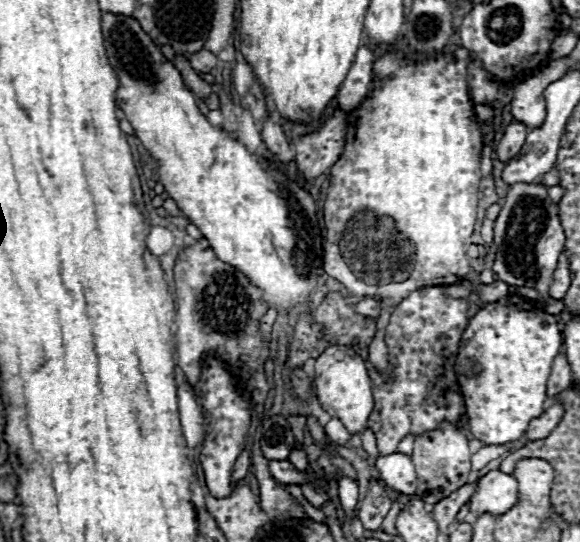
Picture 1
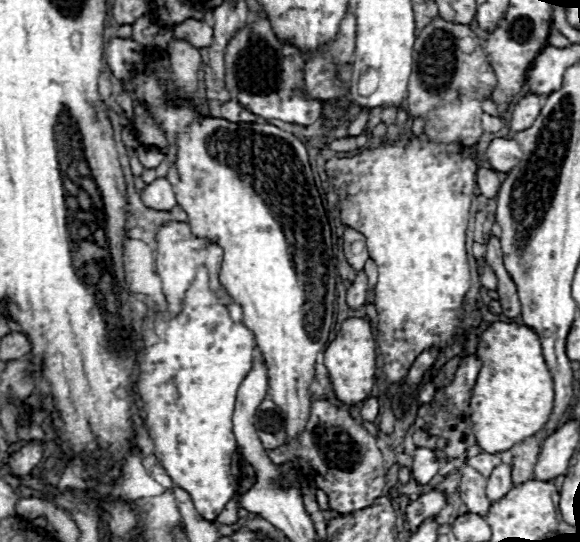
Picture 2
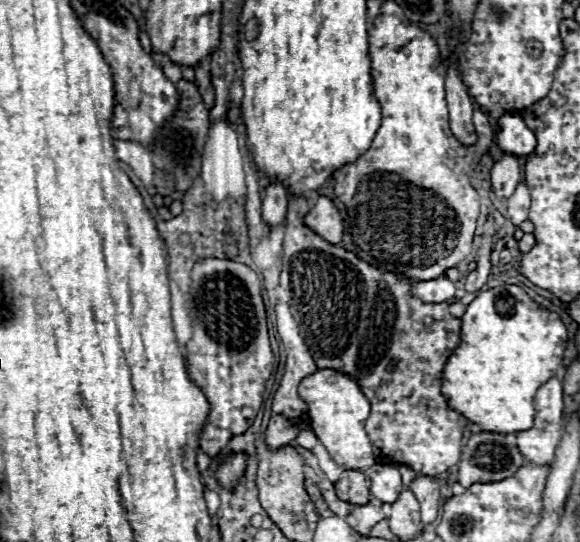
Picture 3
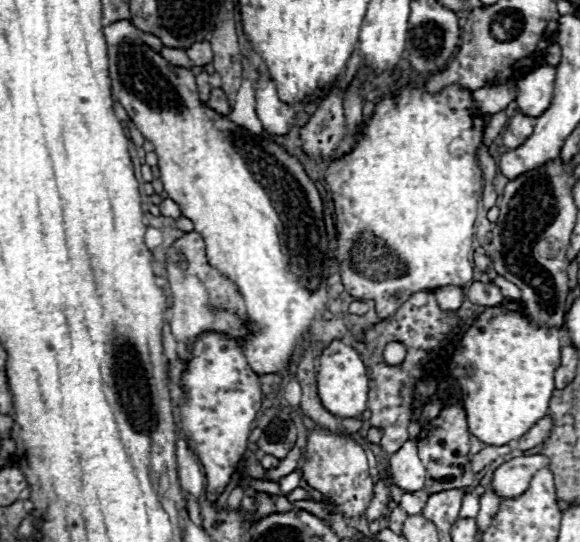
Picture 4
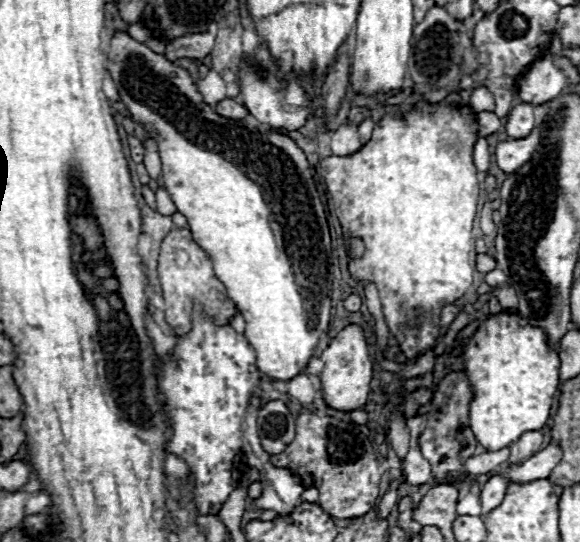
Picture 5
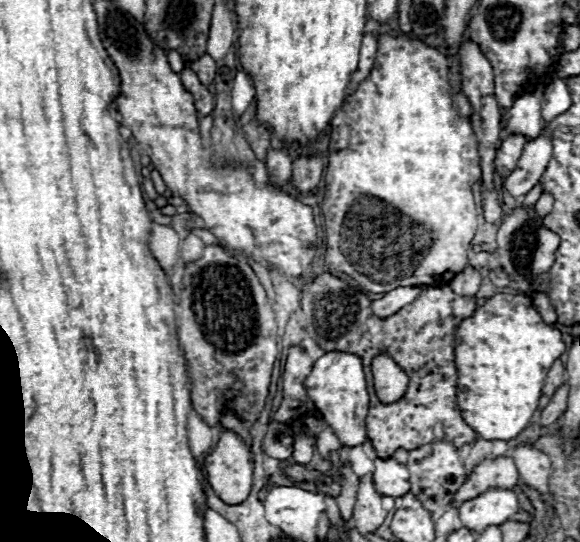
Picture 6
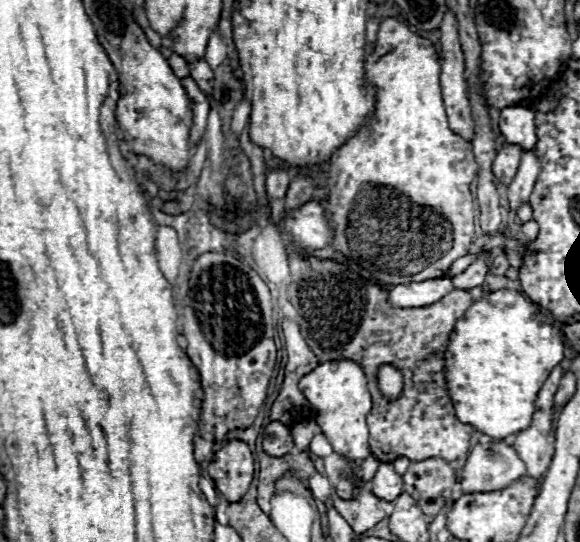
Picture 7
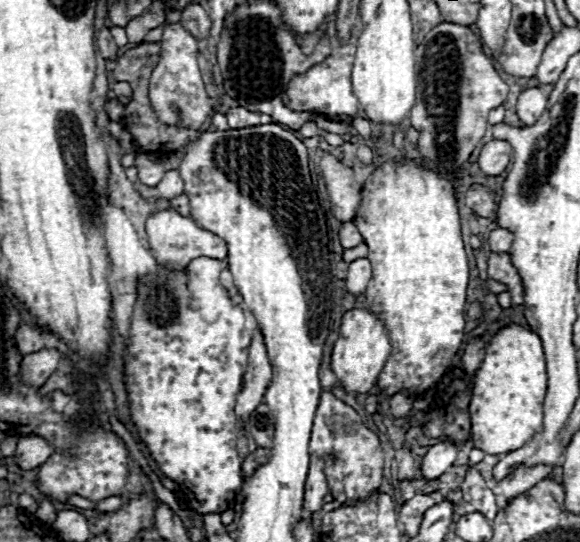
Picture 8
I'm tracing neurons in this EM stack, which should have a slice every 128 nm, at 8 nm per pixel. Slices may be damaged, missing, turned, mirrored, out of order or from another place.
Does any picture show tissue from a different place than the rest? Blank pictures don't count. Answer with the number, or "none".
none

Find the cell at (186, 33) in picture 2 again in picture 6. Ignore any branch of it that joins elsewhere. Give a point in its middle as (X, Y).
(205, 67)

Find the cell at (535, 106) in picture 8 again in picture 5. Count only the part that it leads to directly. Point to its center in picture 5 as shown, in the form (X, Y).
(520, 125)

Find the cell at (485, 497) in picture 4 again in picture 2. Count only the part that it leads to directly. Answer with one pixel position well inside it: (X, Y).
(499, 483)

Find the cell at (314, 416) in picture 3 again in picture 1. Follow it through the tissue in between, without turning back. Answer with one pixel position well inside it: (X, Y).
(342, 387)

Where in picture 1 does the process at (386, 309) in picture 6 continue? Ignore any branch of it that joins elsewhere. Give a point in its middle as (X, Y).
(373, 309)

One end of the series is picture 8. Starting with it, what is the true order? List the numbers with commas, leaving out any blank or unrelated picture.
8, 2, 5, 4, 1, 6, 7, 3

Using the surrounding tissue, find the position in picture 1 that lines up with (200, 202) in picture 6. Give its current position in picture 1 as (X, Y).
(200, 202)

